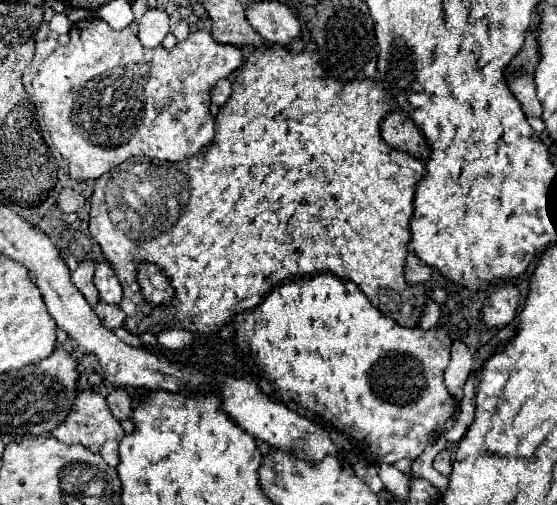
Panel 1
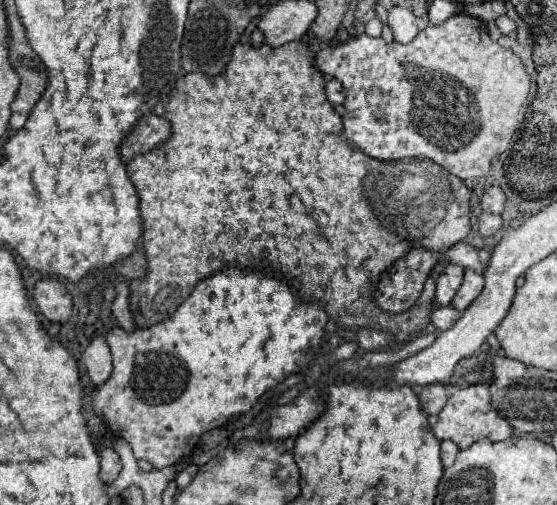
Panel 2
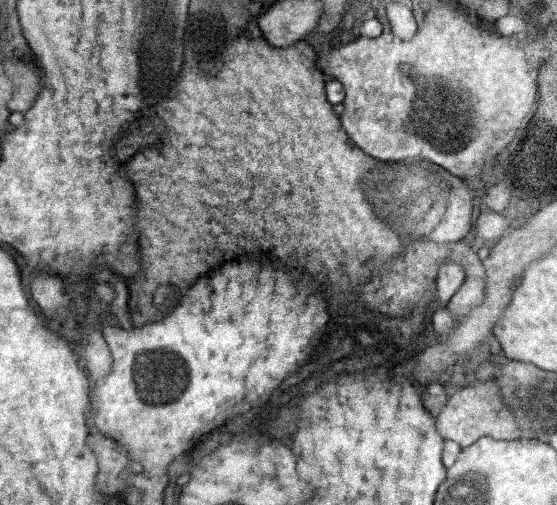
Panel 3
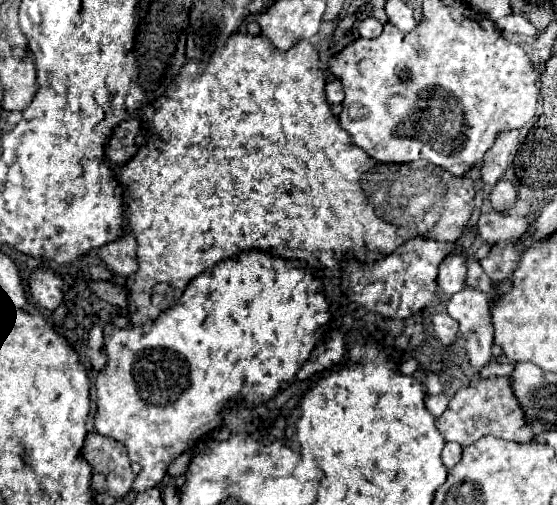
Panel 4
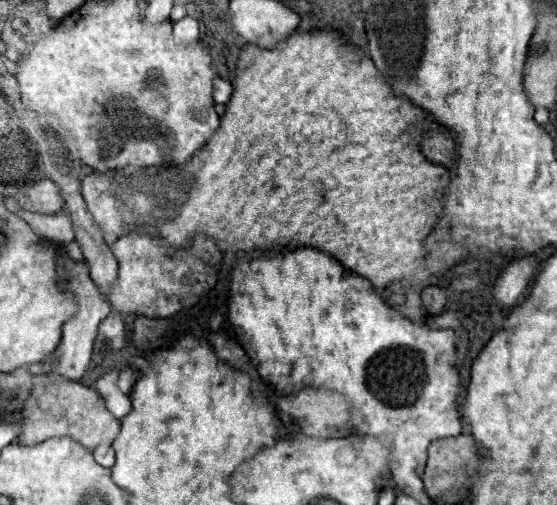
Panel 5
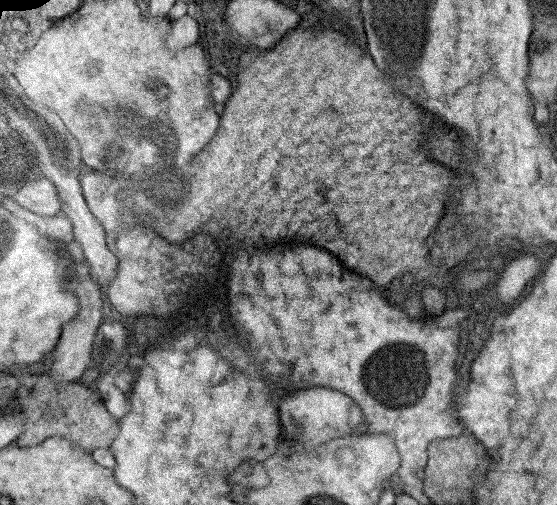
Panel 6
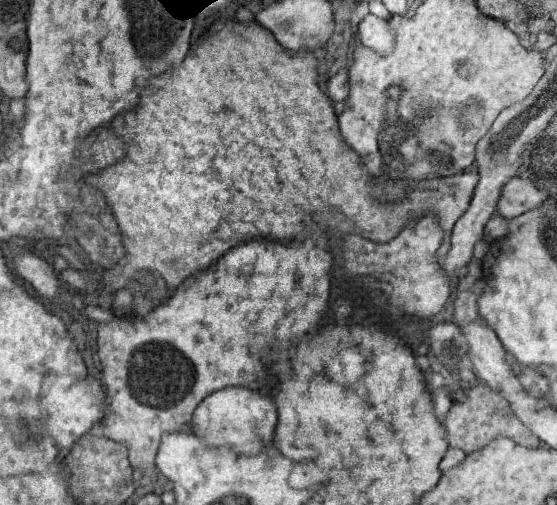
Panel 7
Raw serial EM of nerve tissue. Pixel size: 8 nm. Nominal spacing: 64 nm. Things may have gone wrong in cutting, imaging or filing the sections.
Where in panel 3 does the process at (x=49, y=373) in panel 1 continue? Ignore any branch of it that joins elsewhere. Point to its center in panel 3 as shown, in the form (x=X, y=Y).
(x=539, y=400)

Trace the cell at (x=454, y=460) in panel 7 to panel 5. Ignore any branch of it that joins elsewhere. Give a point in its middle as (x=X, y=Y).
(x=104, y=455)

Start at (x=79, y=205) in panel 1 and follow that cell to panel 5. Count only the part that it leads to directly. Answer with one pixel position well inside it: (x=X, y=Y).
(x=46, y=197)

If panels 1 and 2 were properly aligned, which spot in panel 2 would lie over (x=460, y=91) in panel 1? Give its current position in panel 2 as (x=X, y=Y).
(x=96, y=91)

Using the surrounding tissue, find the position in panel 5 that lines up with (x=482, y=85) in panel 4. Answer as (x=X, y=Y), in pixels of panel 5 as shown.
(x=74, y=85)

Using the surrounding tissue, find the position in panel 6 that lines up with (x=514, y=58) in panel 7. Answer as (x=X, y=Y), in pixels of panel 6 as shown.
(x=42, y=58)

